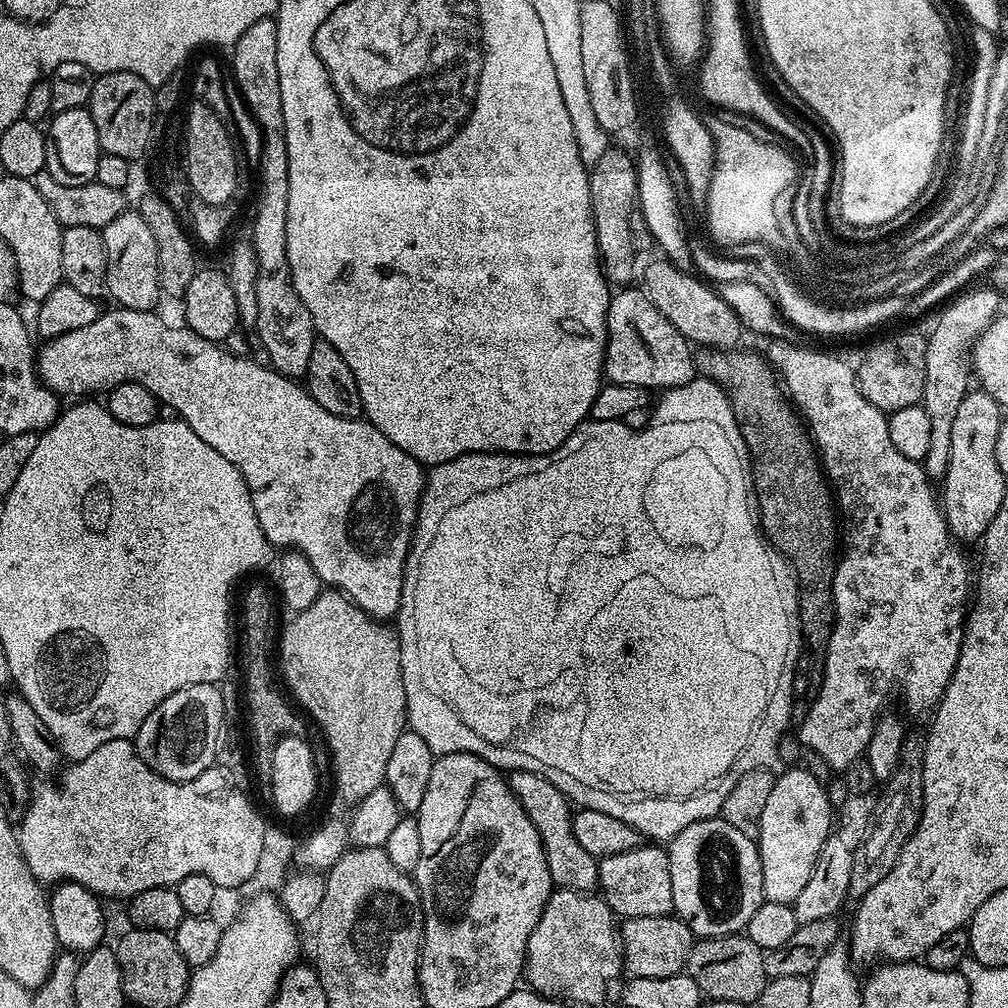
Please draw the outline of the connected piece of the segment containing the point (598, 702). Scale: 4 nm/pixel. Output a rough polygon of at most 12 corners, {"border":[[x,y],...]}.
{"border":[[714,380],[427,473],[407,727],[690,792],[788,648]]}

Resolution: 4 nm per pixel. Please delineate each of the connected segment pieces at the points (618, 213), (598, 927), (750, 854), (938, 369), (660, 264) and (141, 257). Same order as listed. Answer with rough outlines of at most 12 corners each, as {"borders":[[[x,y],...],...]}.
{"borders":[[[610,150],[591,165],[600,270],[633,283],[637,161]],[[557,887],[528,939],[533,992],[600,1004],[620,968],[603,895]],[[699,820],[666,848],[693,937],[745,931],[765,903],[756,840]],[[991,287],[957,295],[928,341],[922,407],[932,478],[970,390],[972,346],[1001,311]],[[645,266],[650,302],[693,345],[732,350],[739,317],[699,275]],[[139,211],[103,228],[104,286],[121,308],[162,300],[158,246]]]}

